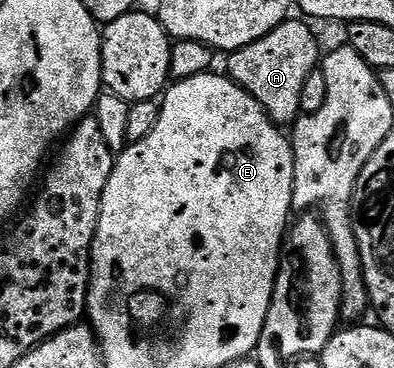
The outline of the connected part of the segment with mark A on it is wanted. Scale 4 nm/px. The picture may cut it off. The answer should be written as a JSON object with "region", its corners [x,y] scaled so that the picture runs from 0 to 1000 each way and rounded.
{"region":[[[769,52],[716,57],[701,79],[683,84],[662,106],[632,117],[619,133],[599,133],[576,166],[574,207],[599,220],[614,242],[632,247],[662,291],[685,313],[690,329],[711,345],[746,342],[764,310],[764,247],[774,239],[774,215],[802,196],[815,166],[810,111]]]}

